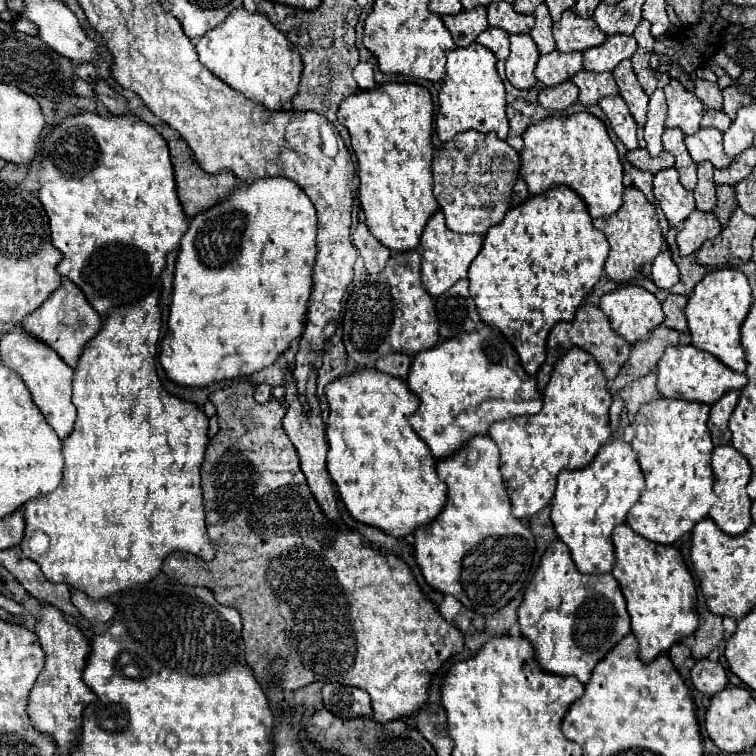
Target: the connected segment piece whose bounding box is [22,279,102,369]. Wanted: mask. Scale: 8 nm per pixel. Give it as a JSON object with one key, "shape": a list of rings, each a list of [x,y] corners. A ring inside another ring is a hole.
{"shape":[[[64,279],[62,285],[48,297],[48,301],[22,321],[22,329],[28,335],[44,341],[50,349],[58,353],[58,357],[62,357],[74,369],[78,365],[84,345],[102,329],[102,317],[92,309],[82,291],[72,281]]]}

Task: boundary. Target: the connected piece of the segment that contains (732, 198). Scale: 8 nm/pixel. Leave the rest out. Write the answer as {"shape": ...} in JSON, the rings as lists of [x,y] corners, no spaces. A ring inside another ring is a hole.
{"shape":[[[718,185],[716,187],[716,197],[718,197],[718,203],[716,203],[714,215],[718,217],[718,221],[722,223],[722,227],[726,227],[728,221],[730,221],[732,211],[738,207],[736,205],[736,195],[734,195],[734,187],[730,187],[730,185]]]}

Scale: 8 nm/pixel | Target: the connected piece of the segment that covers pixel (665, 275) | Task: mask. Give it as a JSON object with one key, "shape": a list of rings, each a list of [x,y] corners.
{"shape":[[[664,249],[664,251],[656,257],[656,261],[654,261],[654,265],[652,265],[652,275],[650,275],[650,279],[652,279],[652,281],[656,283],[656,287],[660,287],[660,289],[670,289],[672,285],[676,285],[676,283],[680,281],[680,271],[678,271],[676,263],[672,261],[668,249]]]}

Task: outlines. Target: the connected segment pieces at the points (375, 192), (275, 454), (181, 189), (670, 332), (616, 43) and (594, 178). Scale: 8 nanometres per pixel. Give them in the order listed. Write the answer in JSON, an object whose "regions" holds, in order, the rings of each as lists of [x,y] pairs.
{"regions":[[[[384,83],[370,91],[358,91],[342,101],[338,109],[338,121],[346,125],[352,139],[352,149],[358,159],[358,197],[366,215],[370,233],[390,251],[412,251],[420,245],[420,235],[428,219],[438,211],[438,203],[432,195],[432,123],[434,105],[426,87],[414,83]]],[[[234,387],[218,393],[216,415],[220,431],[208,441],[202,463],[206,527],[218,551],[214,561],[174,552],[164,561],[162,571],[182,585],[210,589],[218,603],[240,611],[246,663],[254,669],[258,683],[270,683],[272,659],[284,657],[286,669],[276,681],[286,683],[290,679],[290,685],[284,685],[288,691],[314,681],[356,685],[368,691],[374,721],[388,723],[408,717],[426,703],[432,681],[430,671],[438,671],[444,661],[462,651],[464,637],[452,623],[442,619],[400,557],[390,553],[390,559],[386,559],[366,537],[344,523],[328,523],[304,481],[296,449],[282,427],[284,413],[286,407],[276,399],[260,405],[254,399],[242,401],[242,393],[234,391]]],[[[164,125],[160,129],[162,137],[166,139],[168,147],[170,147],[170,155],[172,155],[172,165],[174,165],[174,173],[176,173],[176,185],[178,185],[178,197],[182,201],[182,207],[184,207],[184,213],[194,217],[202,211],[206,211],[208,207],[216,205],[218,201],[226,199],[236,187],[238,187],[238,179],[232,175],[232,173],[220,173],[220,175],[208,175],[206,171],[200,169],[200,165],[196,163],[194,155],[192,155],[192,149],[186,145],[186,141],[174,131],[170,129],[168,125]]],[[[664,325],[656,327],[652,331],[652,335],[646,341],[640,341],[632,347],[628,365],[622,367],[622,371],[618,373],[618,377],[610,383],[612,389],[622,389],[626,383],[644,377],[646,373],[654,371],[654,367],[658,365],[660,357],[664,355],[664,349],[670,345],[690,345],[690,335],[688,333],[680,333],[674,329],[668,329]]],[[[610,35],[602,45],[582,51],[586,71],[612,71],[622,59],[630,59],[636,51],[632,35]]],[[[586,111],[570,117],[548,117],[534,123],[522,139],[524,149],[520,153],[520,175],[526,179],[532,195],[540,195],[554,185],[566,185],[584,199],[592,219],[608,217],[620,209],[624,191],[622,163],[598,117]]]]}

